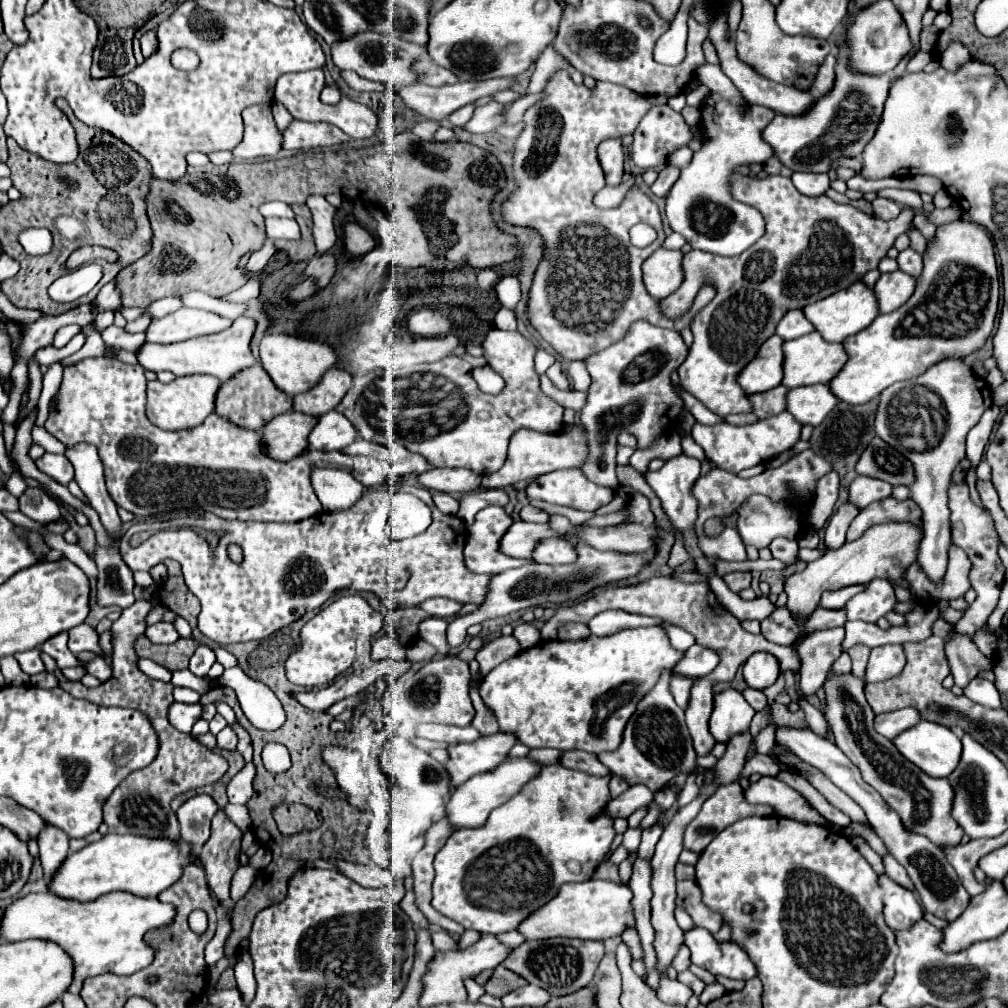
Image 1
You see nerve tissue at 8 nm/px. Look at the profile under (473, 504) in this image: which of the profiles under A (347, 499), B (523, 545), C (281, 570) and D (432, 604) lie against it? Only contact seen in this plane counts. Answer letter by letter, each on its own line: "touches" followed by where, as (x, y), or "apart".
A: apart
B: apart
C: touches (462, 520)
D: apart

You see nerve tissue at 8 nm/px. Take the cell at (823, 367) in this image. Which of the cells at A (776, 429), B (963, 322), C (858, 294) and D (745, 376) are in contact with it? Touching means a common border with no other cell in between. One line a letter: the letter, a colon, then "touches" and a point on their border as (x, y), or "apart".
A: apart
B: touches (843, 364)
C: touches (824, 339)
D: touches (782, 362)

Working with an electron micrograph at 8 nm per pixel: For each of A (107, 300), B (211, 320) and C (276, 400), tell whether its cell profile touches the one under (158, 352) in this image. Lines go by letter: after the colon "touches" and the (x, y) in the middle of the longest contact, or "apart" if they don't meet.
A: apart
B: touches (189, 338)
C: touches (238, 371)

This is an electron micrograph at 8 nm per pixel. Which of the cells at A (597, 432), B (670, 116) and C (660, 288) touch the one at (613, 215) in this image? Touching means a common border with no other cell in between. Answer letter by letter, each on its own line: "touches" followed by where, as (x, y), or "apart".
A: touches (627, 330)
B: touches (641, 118)
C: touches (643, 280)

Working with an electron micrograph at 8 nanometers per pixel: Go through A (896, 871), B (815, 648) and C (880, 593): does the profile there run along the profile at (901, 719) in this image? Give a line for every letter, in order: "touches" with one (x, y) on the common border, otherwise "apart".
A: apart
B: apart
C: apart

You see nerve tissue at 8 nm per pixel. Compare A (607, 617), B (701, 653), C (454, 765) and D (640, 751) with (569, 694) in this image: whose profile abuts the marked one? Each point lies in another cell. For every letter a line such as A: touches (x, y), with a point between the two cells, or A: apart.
A: touches (624, 629)
B: touches (680, 661)
C: touches (510, 734)
D: touches (634, 711)

